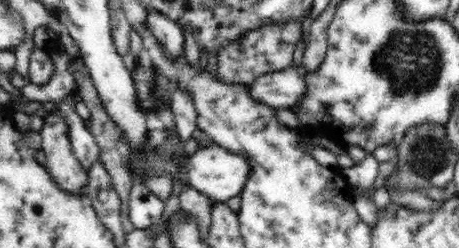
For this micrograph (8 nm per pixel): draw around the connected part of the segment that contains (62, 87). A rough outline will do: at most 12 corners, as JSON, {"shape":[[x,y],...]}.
{"shape":[[60,48],[51,55],[54,73],[42,86],[27,80],[20,93],[49,106],[75,96],[72,58]]}

